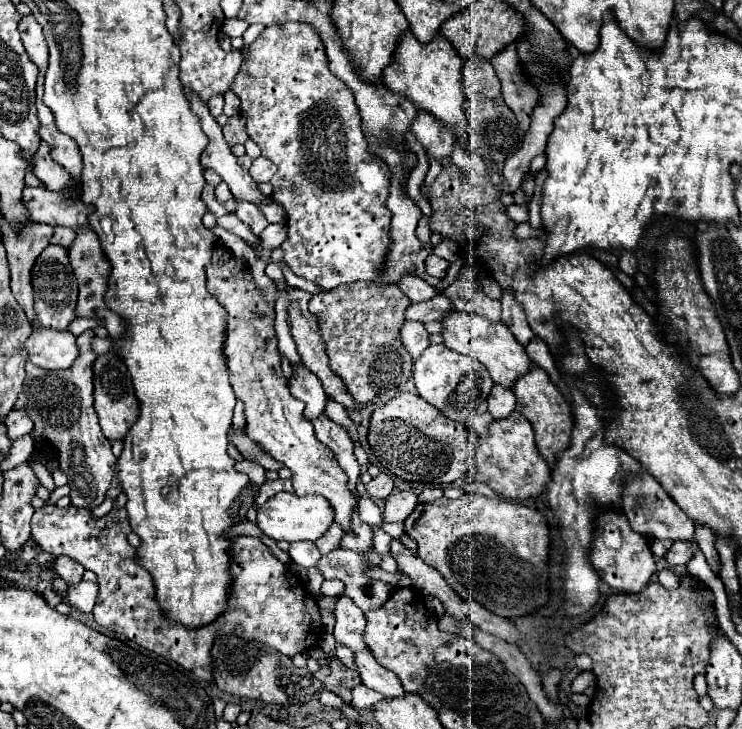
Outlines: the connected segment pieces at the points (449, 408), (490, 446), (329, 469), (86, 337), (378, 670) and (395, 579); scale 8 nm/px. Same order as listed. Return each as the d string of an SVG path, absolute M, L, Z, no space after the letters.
M429 345L413 365L413 379L417 393L453 421L467 423L471 415L487 411L487 397L493 387L487 369L477 359L451 351L447 345Z
M513 411L507 419L493 421L489 425L489 435L479 439L473 479L487 483L495 493L507 499L529 499L541 495L547 489L551 481L551 469L535 447L531 423L517 411Z
M217 243L211 259L211 293L227 309L223 353L227 357L229 381L235 397L245 403L247 435L257 441L271 457L291 469L297 495L323 495L335 509L335 517L341 529L349 531L351 515L353 511L357 511L361 495L347 487L345 471L337 465L337 459L327 453L329 449L325 449L325 445L317 441L311 421L305 419L305 405L301 405L301 401L297 401L289 393L287 379L281 371L281 357L277 351L273 307L261 297L261 291L255 287L249 265L237 259L221 243Z
M85 331L81 339L81 353L73 367L65 371L45 371L33 363L27 363L27 377L23 391L15 403L17 409L25 409L35 423L35 433L51 443L55 449L61 471L69 479L71 505L79 509L93 509L105 501L105 495L115 479L117 457L111 451L111 443L103 437L93 409L93 361L97 353L91 349L95 331Z
M355 653L355 667L363 685L379 691L383 697L401 697L405 693L395 673L379 665L371 653Z
M367 567L369 569L369 575L375 579L383 579L384 582L390 583L393 587L413 587L411 579L401 572L388 573L383 569L375 569L375 567Z

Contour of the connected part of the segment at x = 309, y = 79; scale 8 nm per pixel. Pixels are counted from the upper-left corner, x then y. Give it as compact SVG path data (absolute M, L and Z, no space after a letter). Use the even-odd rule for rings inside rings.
M287 21L285 25L269 25L265 27L265 31L247 47L247 57L245 61L241 63L241 69L233 81L233 87L229 87L239 99L241 99L241 115L245 117L245 125L247 125L247 133L249 137L261 147L261 153L271 159L275 165L277 165L277 173L273 175L271 183L275 187L273 191L273 201L279 203L283 207L285 203L285 211L287 211L287 241L281 245L283 253L285 253L285 263L289 265L289 269L307 279L307 281L313 281L317 283L319 287L323 287L325 291L333 289L333 287L339 287L343 283L351 283L351 281L373 281L373 283L381 283L381 265L389 253L389 245L391 245L391 237L389 237L389 225L391 225L391 213L389 209L385 207L385 201L387 201L387 193L389 193L389 175L387 175L387 165L385 161L377 159L377 157L369 157L367 153L367 141L365 141L365 135L361 133L361 117L359 117L359 109L355 105L355 99L353 99L353 93L351 89L339 79L335 77L331 71L329 71L329 61L327 61L327 55L325 55L325 47L323 47L323 41L321 37L315 33L315 29L311 25L305 25L305 23L299 23L299 21ZM345 163L351 163L351 169L349 169L349 175L345 171Z

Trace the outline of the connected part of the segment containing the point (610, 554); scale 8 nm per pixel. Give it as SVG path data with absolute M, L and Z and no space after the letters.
M609 509L609 513L601 513L601 517L597 517L597 529L593 533L589 561L599 571L601 579L609 587L627 591L627 593L639 593L641 589L645 589L651 575L655 573L655 559L653 559L653 553L647 545L645 537L635 533L629 527L627 517L623 513L613 513L613 509Z

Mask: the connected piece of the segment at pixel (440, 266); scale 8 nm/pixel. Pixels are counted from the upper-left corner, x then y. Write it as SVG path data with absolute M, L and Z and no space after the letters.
M429 255L427 261L425 261L425 265L427 265L427 273L429 273L431 277L439 277L439 279L443 279L443 277L447 275L447 267L449 267L449 263L447 263L445 259L437 257L437 255Z

